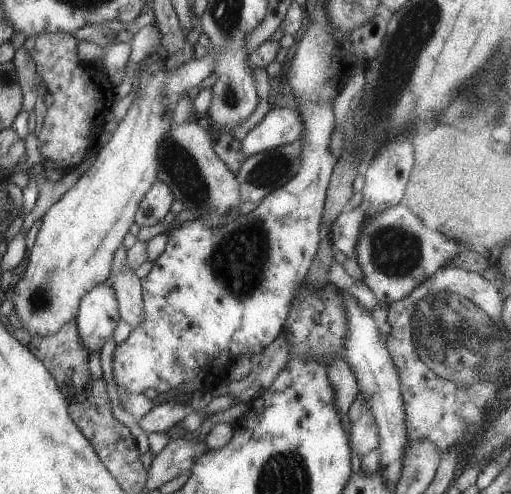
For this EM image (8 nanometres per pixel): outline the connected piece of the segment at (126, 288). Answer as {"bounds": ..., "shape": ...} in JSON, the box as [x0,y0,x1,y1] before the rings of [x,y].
{"bounds":[107,243,146,329],"shape":[[[123,243],[115,251],[112,273],[107,282],[116,292],[120,317],[136,329],[146,319],[142,297],[143,280],[137,277],[135,271],[127,271],[124,268],[127,251]]]}

